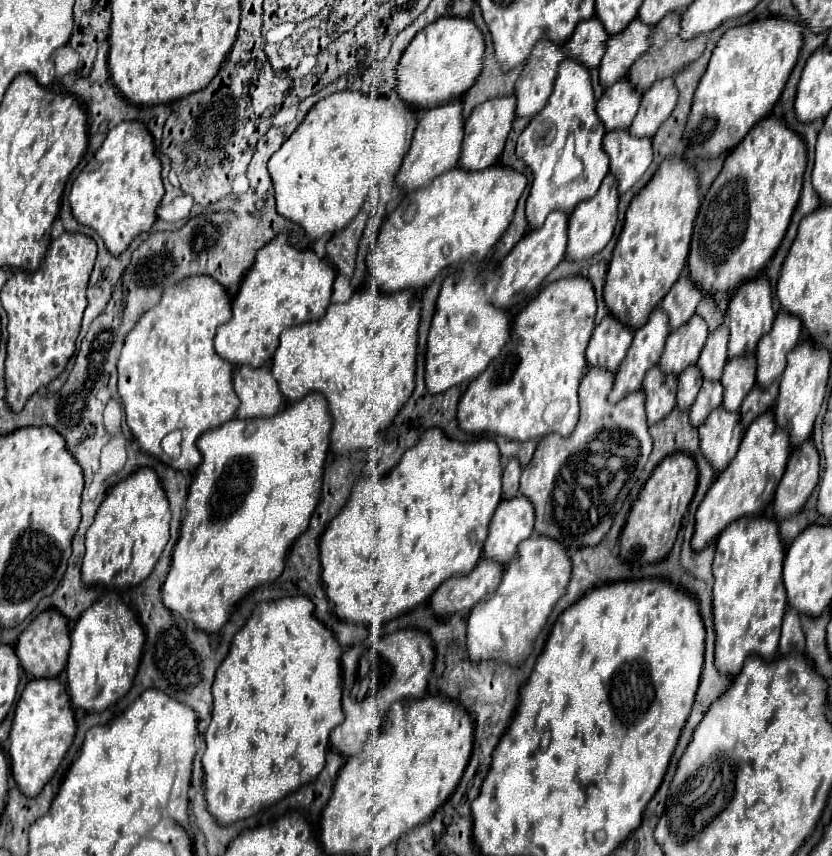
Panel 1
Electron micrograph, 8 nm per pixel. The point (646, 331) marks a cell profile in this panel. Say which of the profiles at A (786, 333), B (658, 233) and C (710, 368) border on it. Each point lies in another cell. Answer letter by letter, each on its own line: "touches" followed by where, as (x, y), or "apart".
A: apart
B: touches (647, 319)
C: apart

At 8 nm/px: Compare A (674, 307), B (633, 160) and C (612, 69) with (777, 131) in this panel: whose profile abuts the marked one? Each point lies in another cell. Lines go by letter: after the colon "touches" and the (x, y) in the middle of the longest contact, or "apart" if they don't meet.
A: touches (693, 282)
B: apart
C: apart

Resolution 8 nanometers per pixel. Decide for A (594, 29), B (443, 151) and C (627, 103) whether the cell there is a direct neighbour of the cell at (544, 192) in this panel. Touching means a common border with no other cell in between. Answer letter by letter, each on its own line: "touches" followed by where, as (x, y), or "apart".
A: touches (578, 62)
B: apart
C: touches (599, 118)

